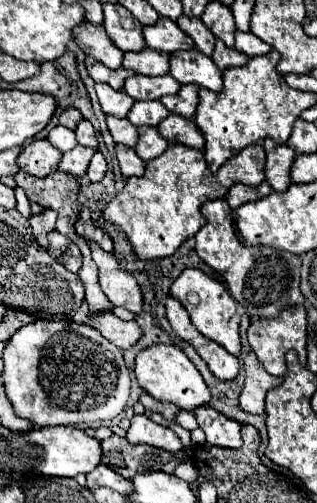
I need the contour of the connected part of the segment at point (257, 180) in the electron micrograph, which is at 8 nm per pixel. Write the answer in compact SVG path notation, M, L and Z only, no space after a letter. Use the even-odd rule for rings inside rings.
M169 144L169 148L147 162L145 174L129 178L125 188L105 206L105 220L119 224L141 260L171 256L187 238L195 236L205 224L199 208L207 200L223 198L237 182L257 186L265 180L265 148L259 144L247 146L237 156L229 158L219 172L211 172L201 150Z

